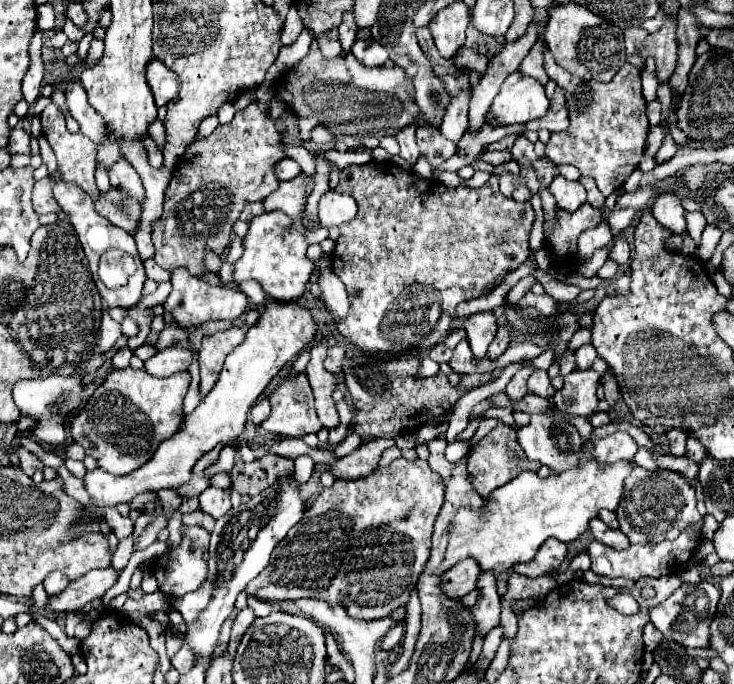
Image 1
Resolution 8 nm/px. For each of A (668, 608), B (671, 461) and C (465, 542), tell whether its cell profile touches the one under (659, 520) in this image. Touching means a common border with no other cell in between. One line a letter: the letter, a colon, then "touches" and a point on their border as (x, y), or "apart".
A: apart
B: touches (673, 470)
C: touches (624, 487)

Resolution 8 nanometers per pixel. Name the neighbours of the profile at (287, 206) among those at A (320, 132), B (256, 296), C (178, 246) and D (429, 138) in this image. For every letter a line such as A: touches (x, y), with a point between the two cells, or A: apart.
A: apart
B: apart
C: touches (273, 191)
D: apart

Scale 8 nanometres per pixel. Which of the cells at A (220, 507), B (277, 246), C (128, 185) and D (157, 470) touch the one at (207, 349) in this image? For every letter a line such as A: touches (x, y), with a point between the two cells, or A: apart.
A: apart
B: apart
C: apart
D: touches (224, 362)

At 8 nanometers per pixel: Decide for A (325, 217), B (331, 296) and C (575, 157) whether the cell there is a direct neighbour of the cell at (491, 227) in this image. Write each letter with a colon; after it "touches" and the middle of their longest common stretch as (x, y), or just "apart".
A: touches (354, 201)
B: touches (346, 293)
C: apart

